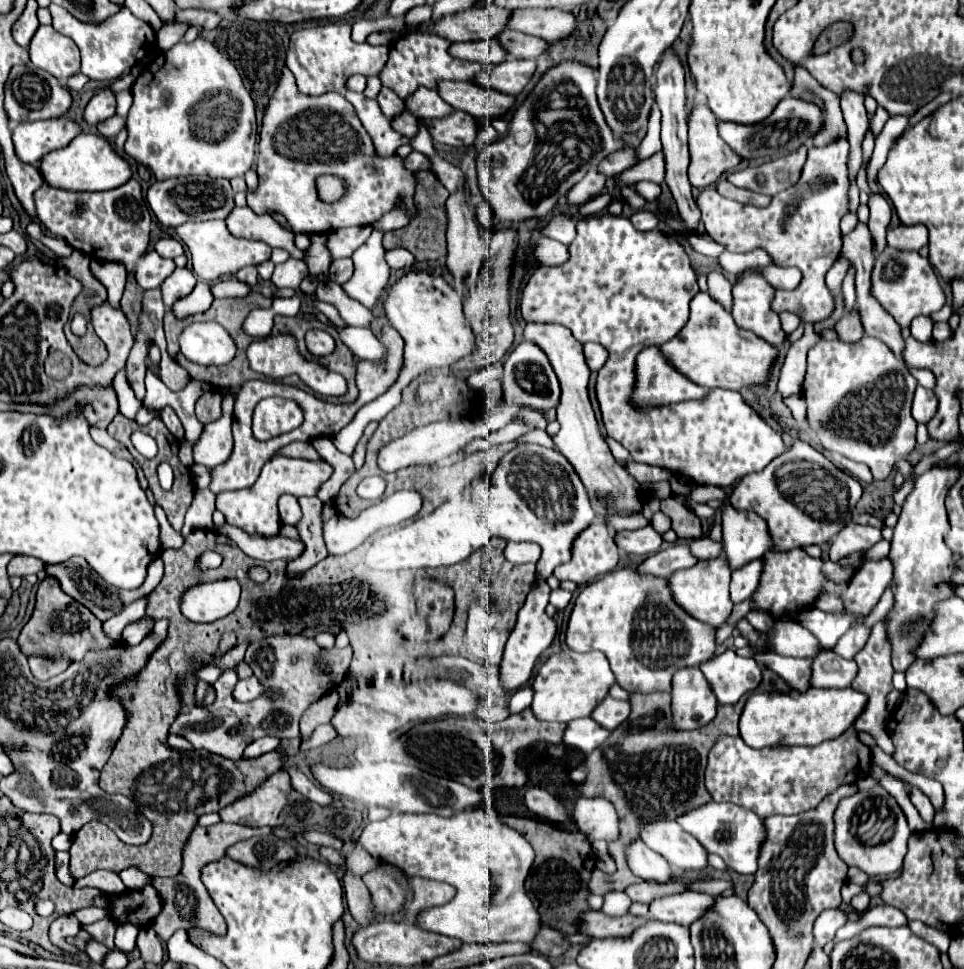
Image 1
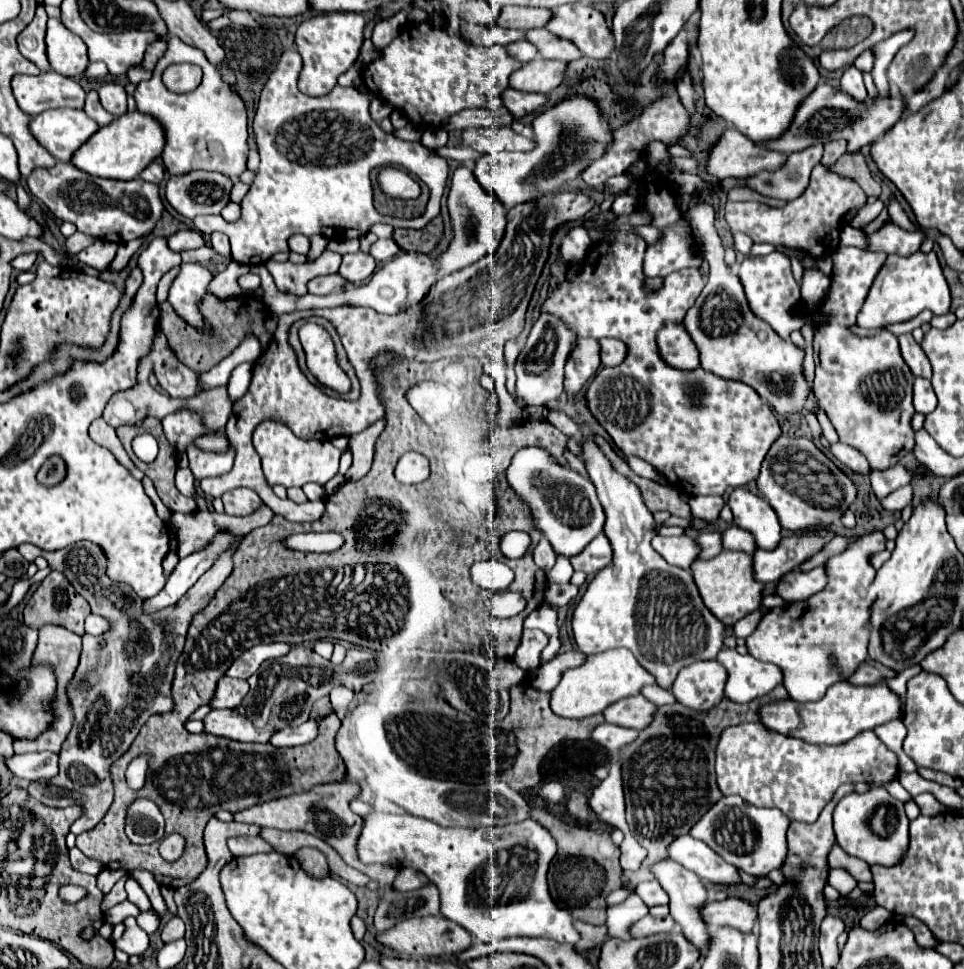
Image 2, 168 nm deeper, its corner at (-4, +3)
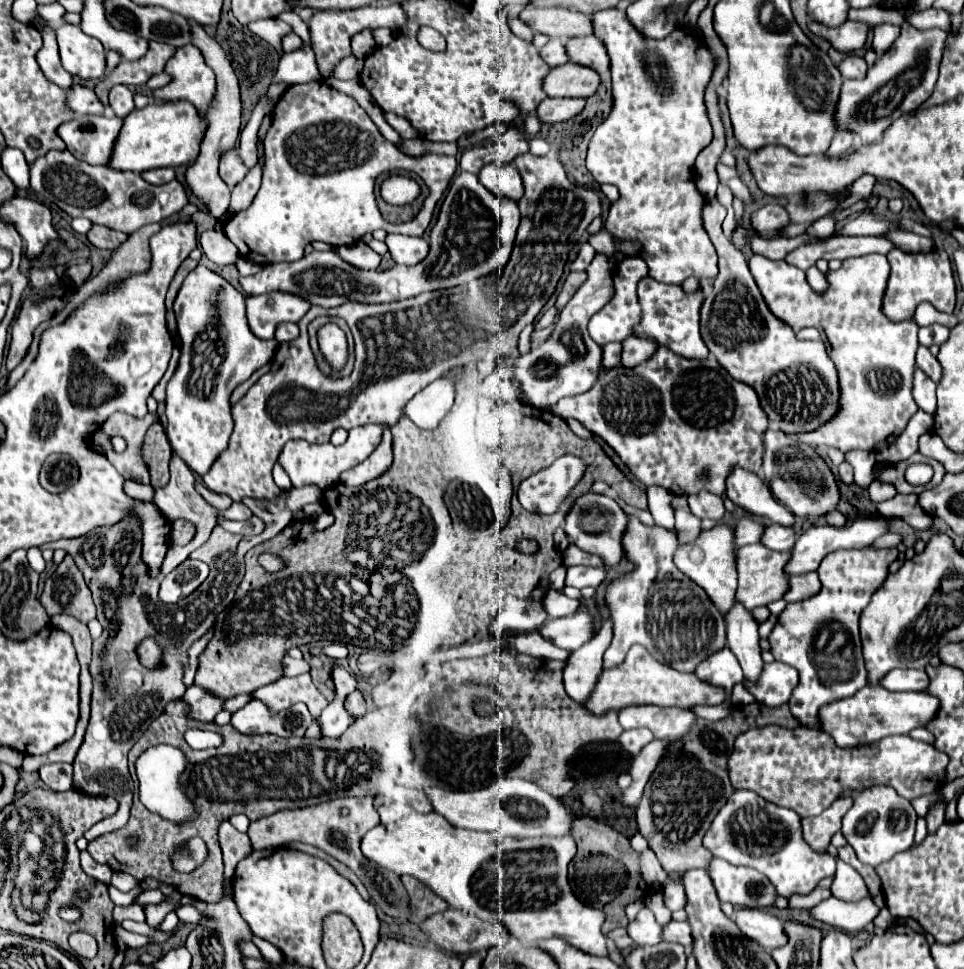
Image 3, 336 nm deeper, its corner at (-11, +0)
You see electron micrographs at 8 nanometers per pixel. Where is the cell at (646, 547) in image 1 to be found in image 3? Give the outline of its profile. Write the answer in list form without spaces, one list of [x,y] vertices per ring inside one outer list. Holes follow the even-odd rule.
[[[733,522],[731,524],[719,524],[711,530],[701,532],[695,540],[679,544],[675,554],[673,554],[673,562],[675,566],[689,576],[695,584],[699,584],[709,596],[711,600],[715,600],[717,608],[721,612],[727,614],[727,610],[733,606],[733,598],[735,598],[735,588],[737,588],[737,572],[735,572],[735,550],[731,546],[731,536],[733,536]]]

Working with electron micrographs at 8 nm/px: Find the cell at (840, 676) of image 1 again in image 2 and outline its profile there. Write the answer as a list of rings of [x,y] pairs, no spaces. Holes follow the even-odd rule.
[[[866,659],[864,665],[860,665],[856,669],[856,673],[850,677],[852,685],[878,685],[878,683],[886,683],[888,679],[896,677],[898,673],[894,669],[884,669],[884,665]]]

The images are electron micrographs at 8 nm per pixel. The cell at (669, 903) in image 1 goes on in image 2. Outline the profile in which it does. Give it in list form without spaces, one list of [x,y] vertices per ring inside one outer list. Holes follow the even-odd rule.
[[[728,897],[724,901],[708,901],[702,917],[712,929],[732,927],[742,933],[756,933],[756,907],[742,899]]]

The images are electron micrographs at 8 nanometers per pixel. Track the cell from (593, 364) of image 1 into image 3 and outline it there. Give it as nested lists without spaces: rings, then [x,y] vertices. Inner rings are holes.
[[[627,338],[621,342],[623,352],[621,352],[621,366],[625,368],[633,368],[637,364],[641,364],[643,360],[647,360],[647,356],[651,356],[651,352],[655,352],[657,344],[653,340],[645,340],[645,338]]]

